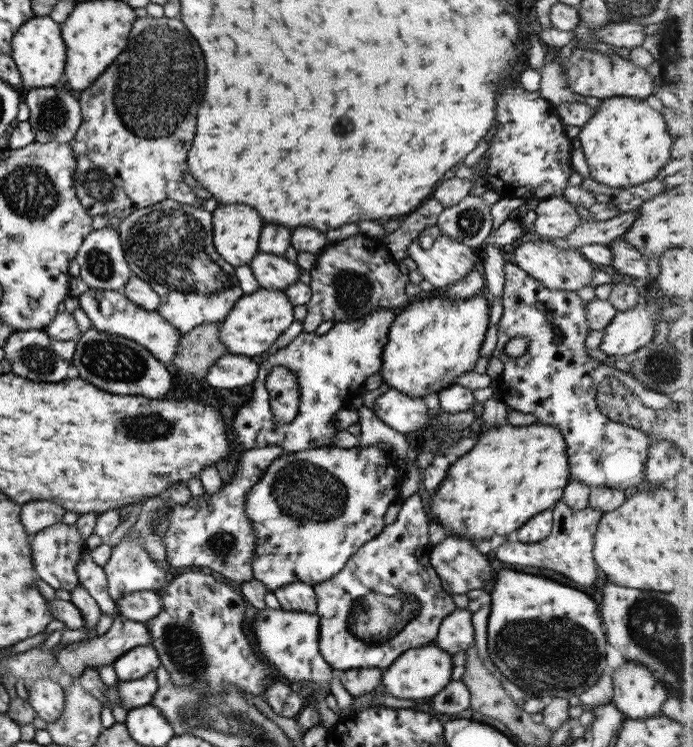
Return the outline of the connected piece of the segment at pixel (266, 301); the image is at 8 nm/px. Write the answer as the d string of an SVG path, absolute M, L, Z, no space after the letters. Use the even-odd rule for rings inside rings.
M260 288L240 297L234 308L220 323L219 339L227 353L255 357L267 355L275 347L278 336L294 322L294 306L282 289Z

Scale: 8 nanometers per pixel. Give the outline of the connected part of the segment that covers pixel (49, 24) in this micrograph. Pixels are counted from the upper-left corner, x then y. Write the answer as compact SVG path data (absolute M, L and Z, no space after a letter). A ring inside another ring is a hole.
M34 16L27 20L12 37L12 54L21 72L24 90L54 87L65 74L67 48L61 35L60 24L49 16Z

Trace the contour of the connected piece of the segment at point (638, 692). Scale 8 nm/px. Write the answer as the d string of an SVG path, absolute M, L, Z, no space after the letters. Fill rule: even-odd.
M625 660L624 663L612 672L614 698L612 703L616 710L630 720L644 720L661 714L662 704L666 702L670 692L665 684L658 681L652 669L640 661Z

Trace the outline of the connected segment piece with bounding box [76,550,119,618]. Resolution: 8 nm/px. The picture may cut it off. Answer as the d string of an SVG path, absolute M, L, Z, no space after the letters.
M85 550L80 562L76 565L79 584L90 593L99 604L101 612L108 613L112 618L119 614L116 602L110 598L107 589L107 576L103 567L96 564L89 550Z

